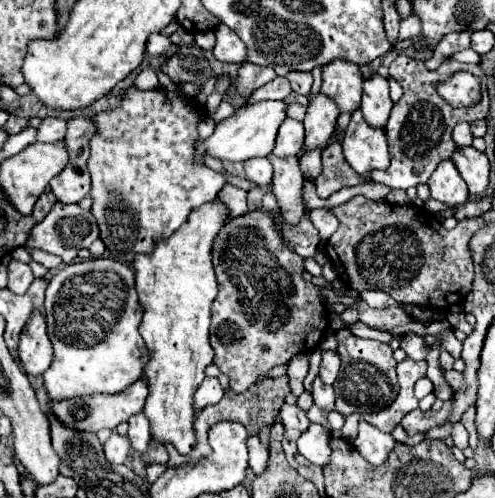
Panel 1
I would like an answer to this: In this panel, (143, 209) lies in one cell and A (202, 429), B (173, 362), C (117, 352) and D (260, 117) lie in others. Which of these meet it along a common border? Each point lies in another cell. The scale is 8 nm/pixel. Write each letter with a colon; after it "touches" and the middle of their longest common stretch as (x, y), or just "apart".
A: apart
B: touches (173, 232)
C: touches (118, 260)
D: touches (194, 153)

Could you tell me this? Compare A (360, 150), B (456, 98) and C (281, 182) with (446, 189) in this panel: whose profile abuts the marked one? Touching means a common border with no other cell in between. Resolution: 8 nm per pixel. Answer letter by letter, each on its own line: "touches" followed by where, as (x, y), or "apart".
A: apart
B: apart
C: apart

